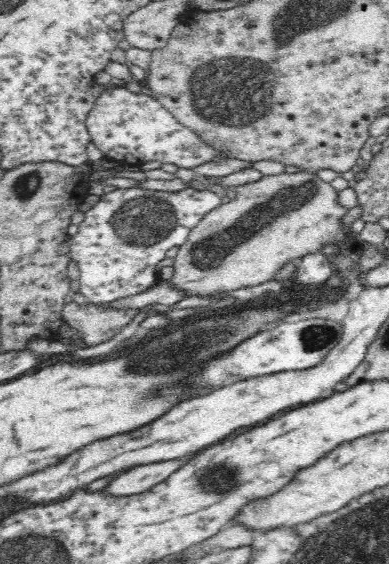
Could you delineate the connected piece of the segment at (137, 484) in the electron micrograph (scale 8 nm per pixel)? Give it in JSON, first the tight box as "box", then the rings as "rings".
{"box":[105,453,195,496],"rings":[[[195,453],[181,458],[159,461],[151,464],[133,467],[125,472],[116,474],[114,480],[105,488],[115,496],[129,496],[149,490],[152,486],[167,480],[179,467],[187,464]]]}

